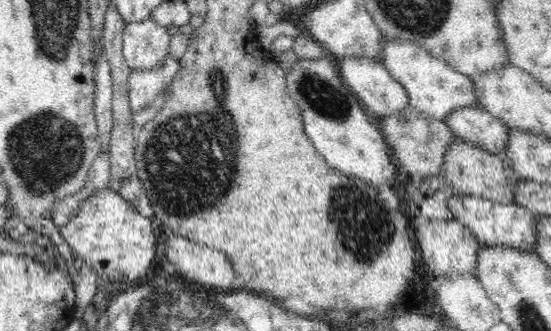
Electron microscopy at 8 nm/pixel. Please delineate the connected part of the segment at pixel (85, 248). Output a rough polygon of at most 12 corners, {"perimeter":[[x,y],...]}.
{"perimeter":[[107,186],[59,230],[99,280],[154,268],[151,218]]}

